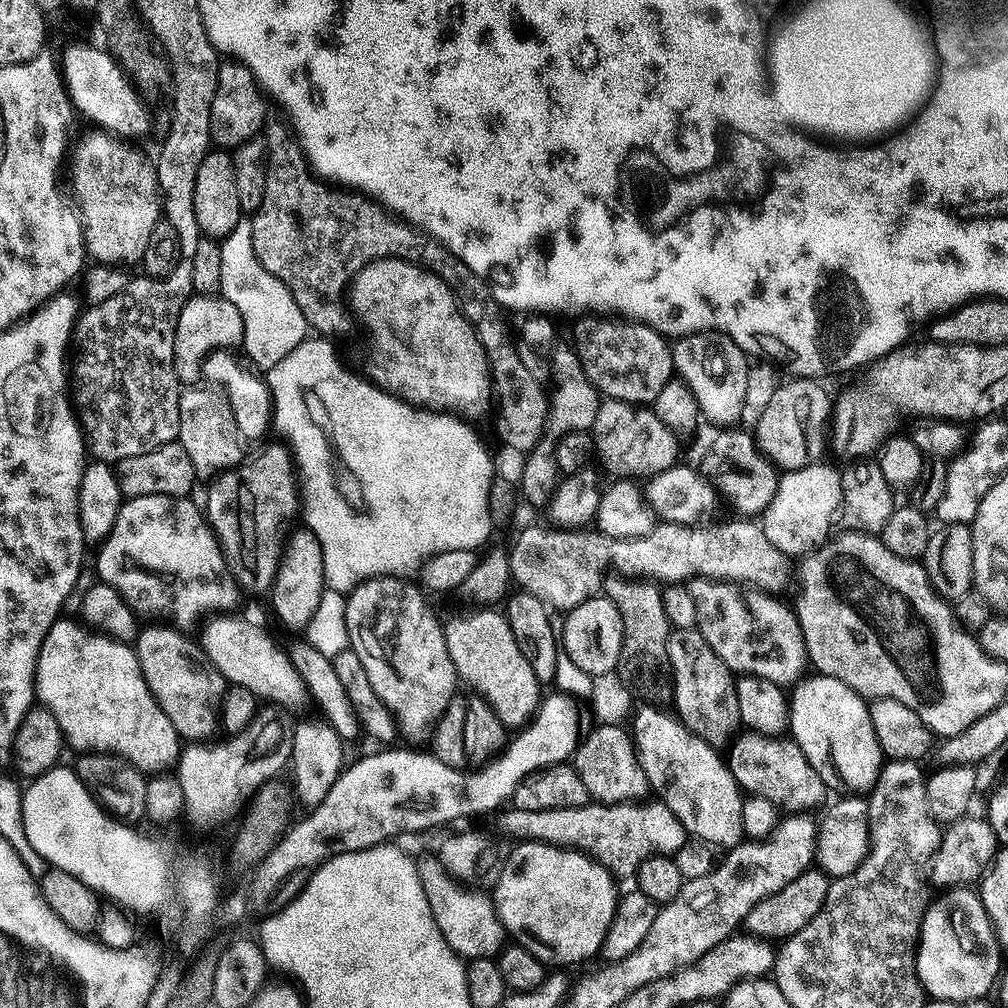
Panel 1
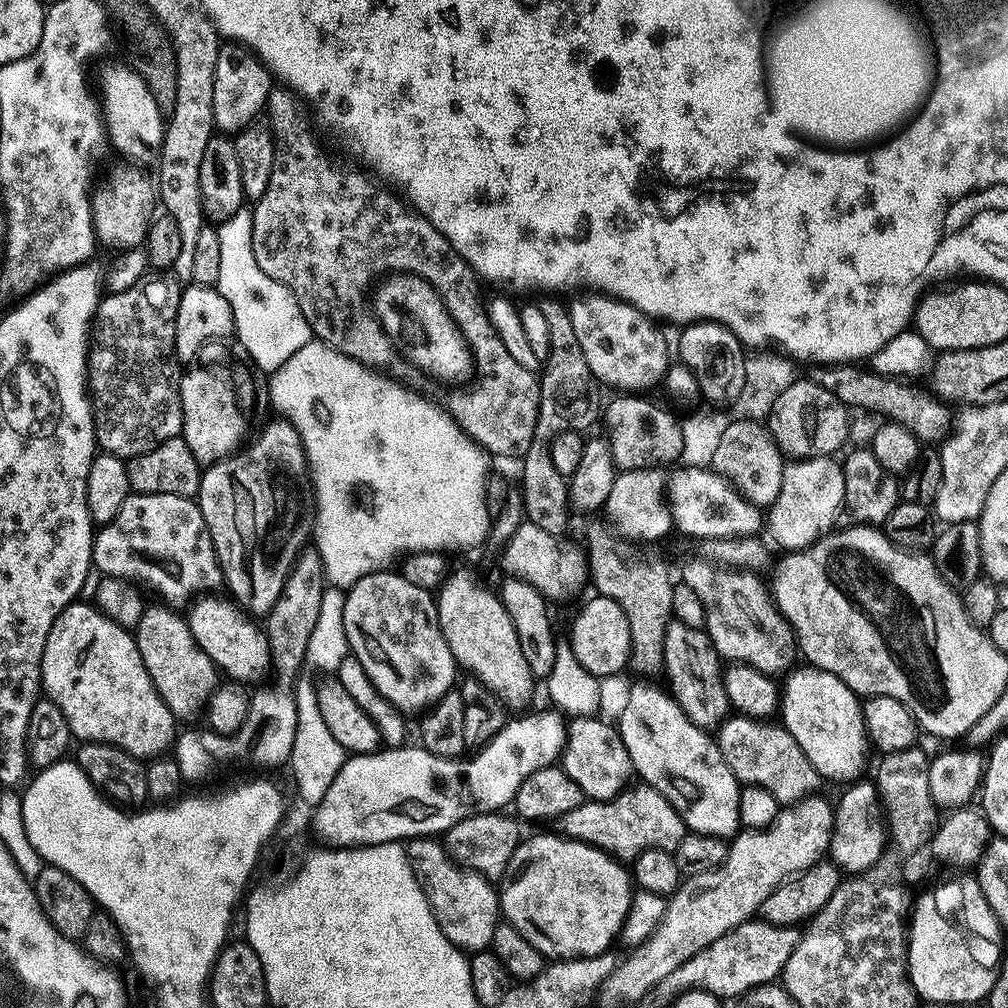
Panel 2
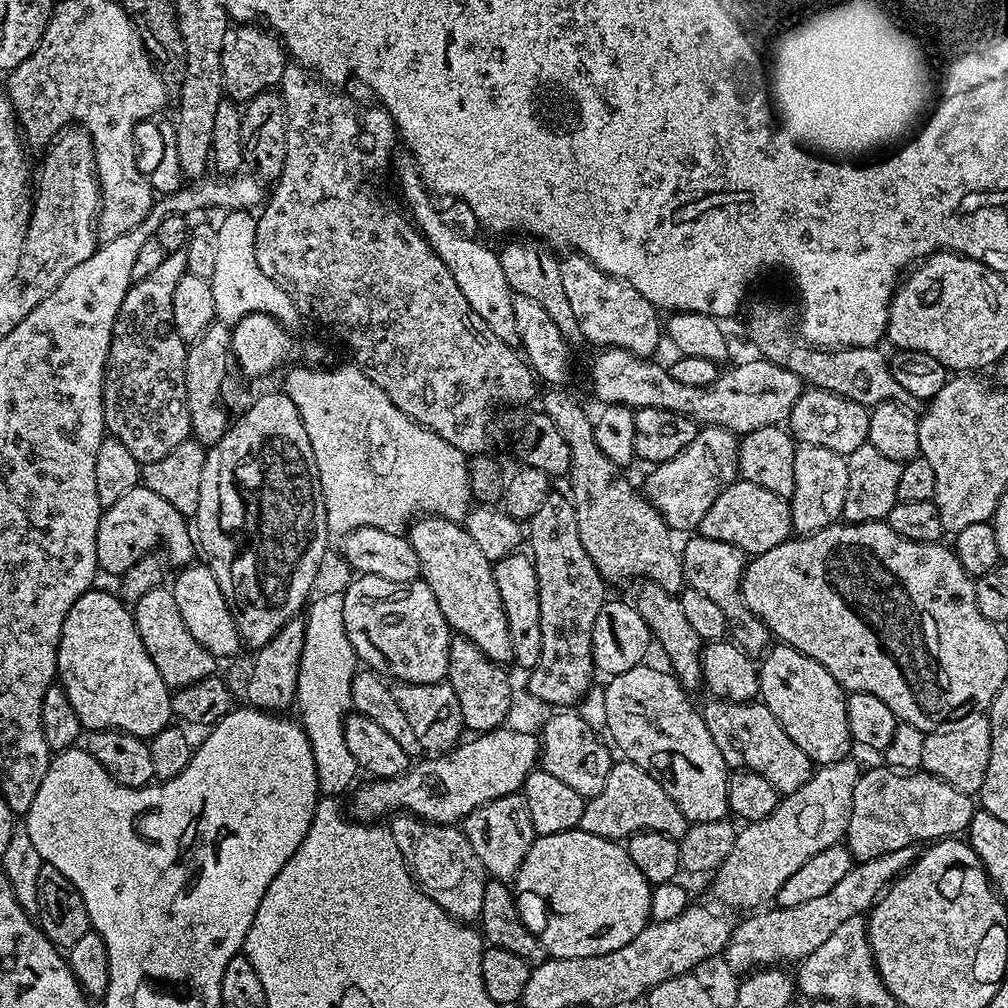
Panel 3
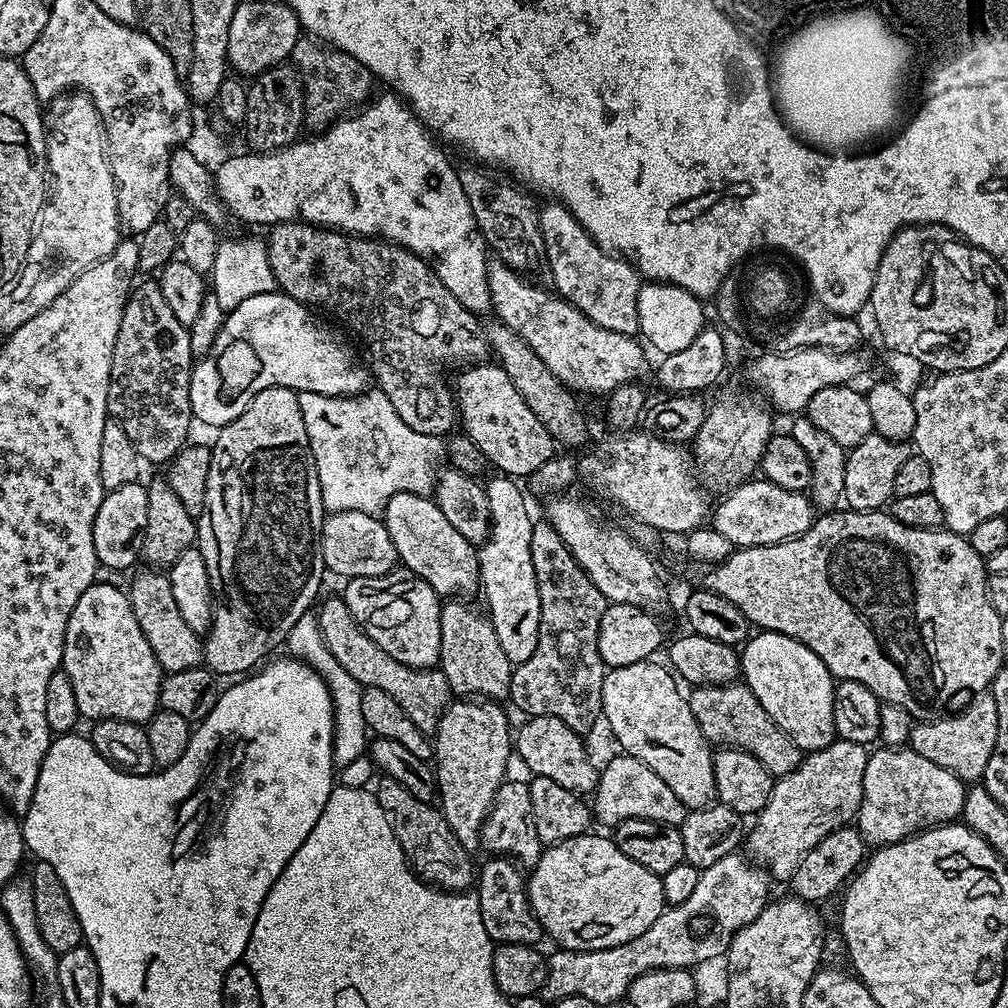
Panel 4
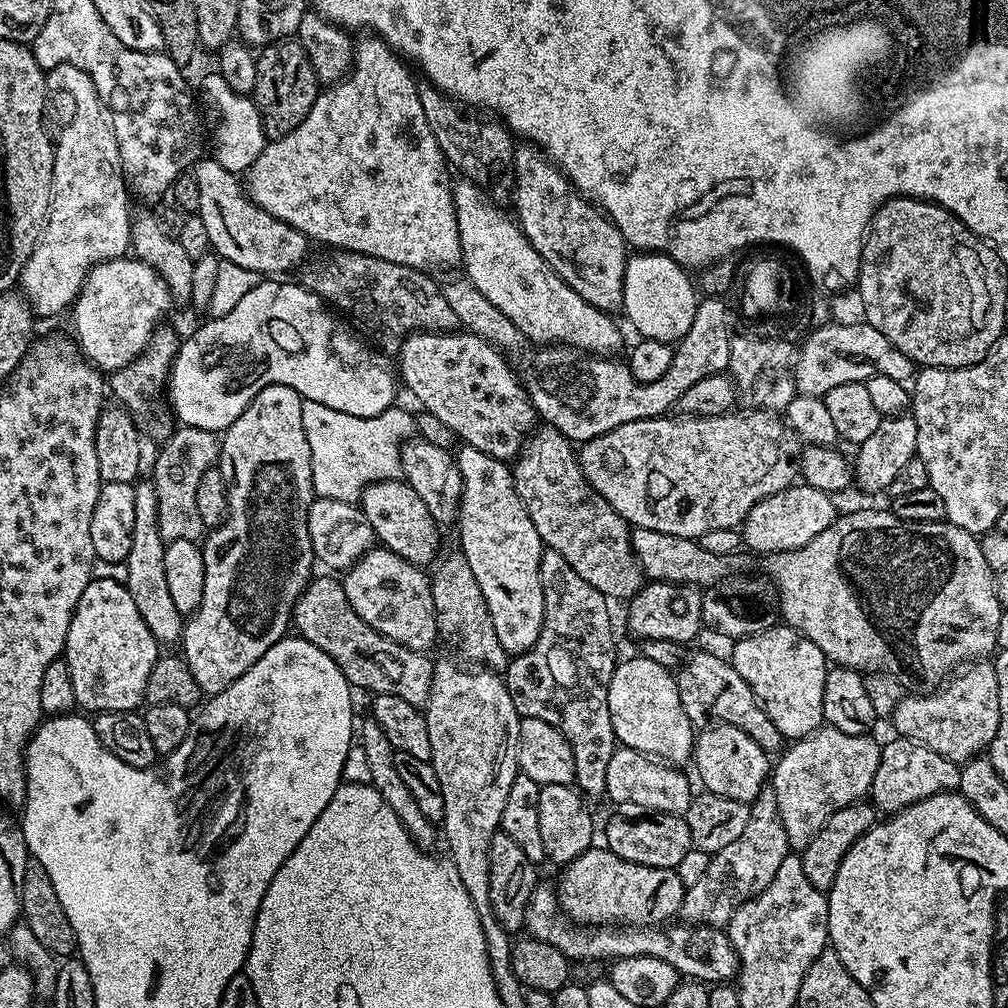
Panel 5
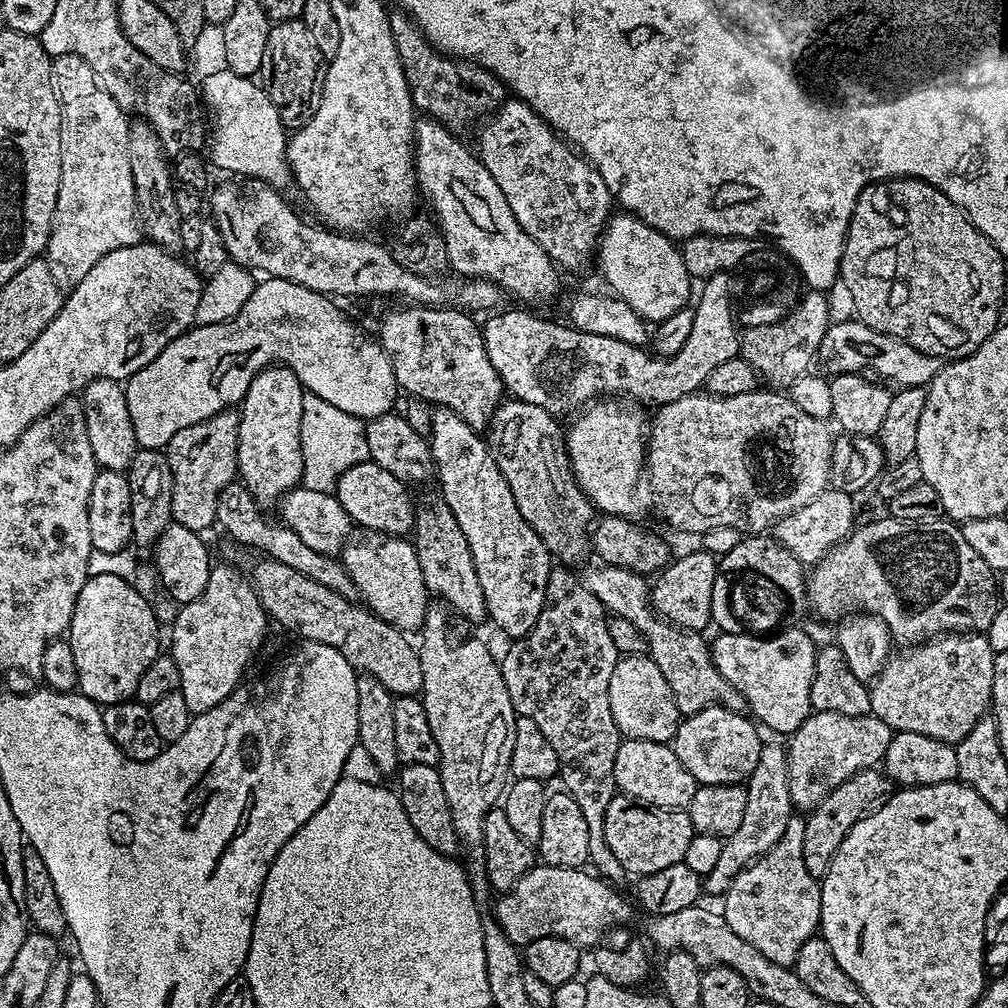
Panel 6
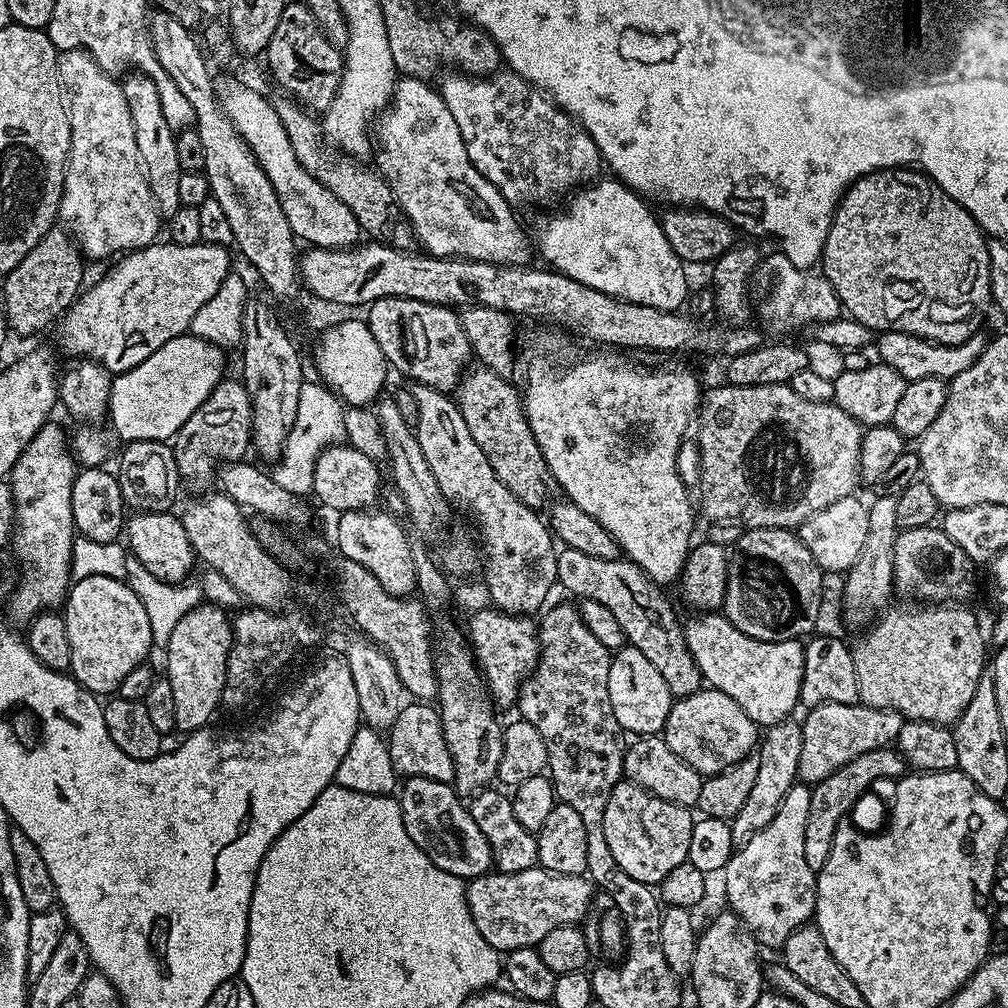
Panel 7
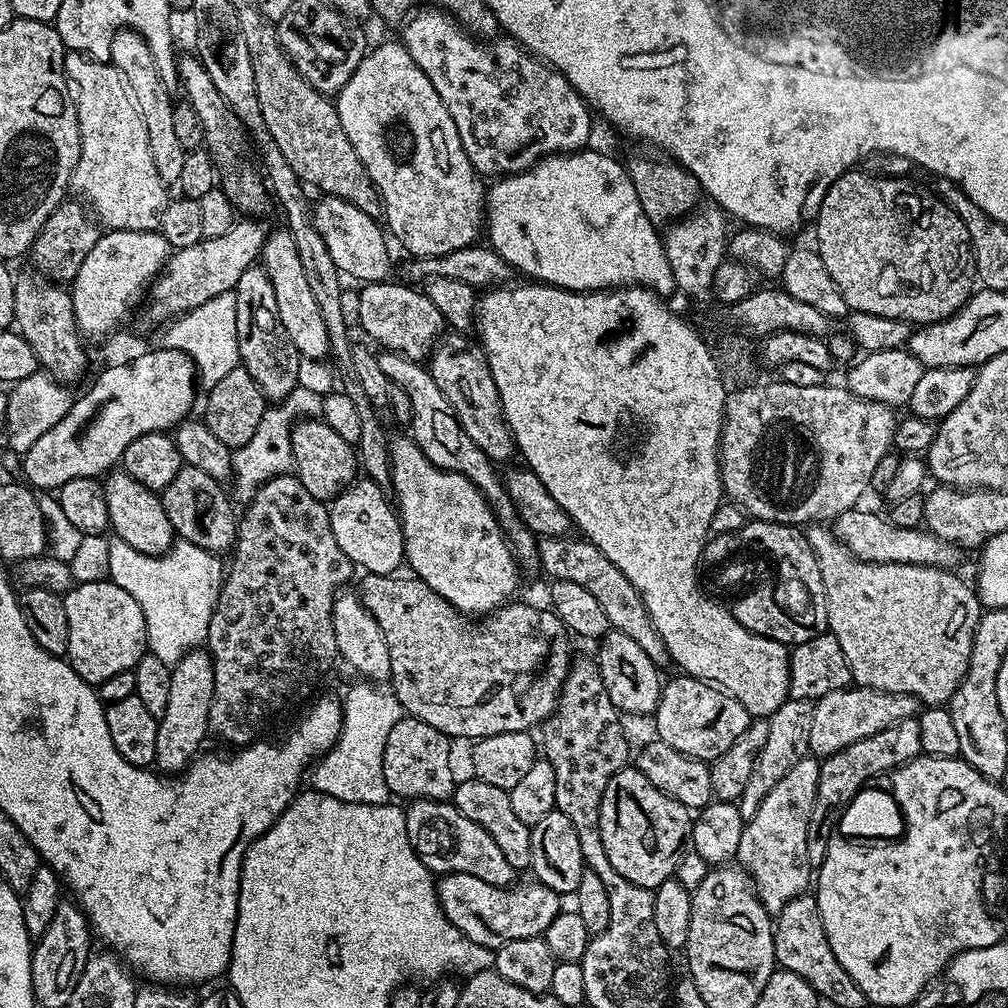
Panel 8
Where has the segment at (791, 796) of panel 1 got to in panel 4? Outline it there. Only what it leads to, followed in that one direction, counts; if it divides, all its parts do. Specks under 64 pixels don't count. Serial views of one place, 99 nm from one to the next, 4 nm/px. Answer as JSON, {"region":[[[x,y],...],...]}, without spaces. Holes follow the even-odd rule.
{"region":[[[743,682],[730,684],[702,684],[687,693],[688,705],[702,730],[702,734],[713,746],[731,746],[750,753],[773,778],[790,774],[800,765],[800,747],[766,714],[762,702],[754,698],[748,685]]]}

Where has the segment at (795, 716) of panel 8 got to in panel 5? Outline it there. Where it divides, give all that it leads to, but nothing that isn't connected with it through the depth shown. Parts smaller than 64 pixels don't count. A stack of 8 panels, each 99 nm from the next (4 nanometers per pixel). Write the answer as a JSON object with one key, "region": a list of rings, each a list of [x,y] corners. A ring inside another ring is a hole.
{"region":[[[770,786],[758,794],[748,805],[750,822],[742,830],[742,835],[734,838],[730,846],[711,853],[712,861],[706,866],[706,874],[699,882],[694,882],[684,893],[680,916],[689,924],[708,924],[712,928],[727,925],[728,920],[738,910],[742,902],[757,896],[770,884],[778,866],[790,855],[788,835],[778,814],[778,800]]]}

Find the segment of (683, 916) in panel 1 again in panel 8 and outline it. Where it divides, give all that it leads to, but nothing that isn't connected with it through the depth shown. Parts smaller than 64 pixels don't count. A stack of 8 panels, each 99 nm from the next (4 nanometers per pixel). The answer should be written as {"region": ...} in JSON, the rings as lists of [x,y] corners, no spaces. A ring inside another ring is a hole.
{"region":[[[849,686],[842,690],[834,690],[834,694],[826,694],[821,700],[815,701],[814,704],[814,722],[810,722],[810,742],[808,750],[811,755],[817,758],[823,758],[834,754],[838,750],[846,750],[846,746],[850,746],[850,742],[858,742],[858,738],[870,738],[870,734],[878,734],[880,730],[886,730],[890,726],[894,726],[903,720],[911,720],[921,711],[922,705],[919,700],[916,700],[910,694],[894,694],[893,692],[879,692],[873,688],[861,688],[859,686]]]}

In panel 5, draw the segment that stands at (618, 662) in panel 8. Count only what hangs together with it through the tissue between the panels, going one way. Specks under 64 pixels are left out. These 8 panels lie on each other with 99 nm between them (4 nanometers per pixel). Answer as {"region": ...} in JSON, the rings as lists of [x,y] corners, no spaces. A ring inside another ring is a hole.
{"region":[[[633,656],[633,660],[621,659],[617,663],[608,687],[610,722],[617,741],[623,747],[644,752],[665,764],[687,765],[692,759],[697,733],[690,718],[686,718],[686,710],[682,710],[675,675],[658,666],[658,662],[650,662],[650,658]]]}

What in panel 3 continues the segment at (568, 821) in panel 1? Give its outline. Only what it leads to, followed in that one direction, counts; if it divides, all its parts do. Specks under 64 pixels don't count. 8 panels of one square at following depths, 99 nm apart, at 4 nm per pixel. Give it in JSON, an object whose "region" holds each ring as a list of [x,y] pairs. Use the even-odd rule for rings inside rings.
{"region":[[[621,759],[613,763],[606,786],[602,786],[599,794],[585,803],[578,826],[584,832],[598,834],[598,838],[617,842],[627,841],[629,836],[635,836],[637,832],[661,832],[678,842],[686,834],[689,823],[656,779],[637,764]]]}

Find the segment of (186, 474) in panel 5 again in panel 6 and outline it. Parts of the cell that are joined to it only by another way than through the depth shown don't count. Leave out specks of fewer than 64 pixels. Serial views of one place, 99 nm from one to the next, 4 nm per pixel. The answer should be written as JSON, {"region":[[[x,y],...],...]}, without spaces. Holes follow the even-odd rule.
{"region":[[[225,410],[198,422],[194,426],[186,426],[186,430],[178,430],[174,438],[170,438],[166,455],[172,471],[172,518],[186,530],[207,533],[208,527],[216,524],[216,506],[218,494],[237,479],[236,451],[238,450],[238,426],[240,413],[236,410]]]}

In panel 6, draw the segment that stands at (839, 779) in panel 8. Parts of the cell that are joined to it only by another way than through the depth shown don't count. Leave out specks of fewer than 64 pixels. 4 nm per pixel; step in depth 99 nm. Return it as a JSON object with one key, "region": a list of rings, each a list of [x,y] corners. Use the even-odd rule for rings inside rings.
{"region":[[[879,767],[867,768],[842,782],[842,786],[834,786],[817,808],[811,809],[804,820],[804,837],[802,838],[802,858],[806,861],[806,870],[815,880],[823,880],[830,870],[830,862],[834,862],[834,854],[838,854],[838,846],[842,846],[842,838],[850,834],[850,826],[854,826],[862,818],[866,818],[884,803],[893,791],[894,785]]]}

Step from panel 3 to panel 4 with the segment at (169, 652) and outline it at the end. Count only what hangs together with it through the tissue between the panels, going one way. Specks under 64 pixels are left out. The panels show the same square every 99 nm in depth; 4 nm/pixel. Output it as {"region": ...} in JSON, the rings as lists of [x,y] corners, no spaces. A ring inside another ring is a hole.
{"region":[[[160,570],[144,571],[148,572],[140,572],[136,577],[131,577],[127,594],[130,606],[134,610],[134,618],[138,618],[138,626],[142,626],[142,634],[146,634],[150,650],[154,650],[154,658],[165,673],[201,667],[204,658],[201,633],[186,626],[182,613],[174,603],[174,593],[170,590],[167,575]]]}

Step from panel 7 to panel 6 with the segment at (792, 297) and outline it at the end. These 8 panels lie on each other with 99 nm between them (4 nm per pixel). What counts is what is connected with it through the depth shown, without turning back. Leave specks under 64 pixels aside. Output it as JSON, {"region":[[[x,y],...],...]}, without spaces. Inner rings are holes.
{"region":[[[812,290],[809,296],[799,301],[796,307],[778,322],[766,326],[744,328],[740,332],[740,354],[750,366],[754,366],[759,379],[764,380],[769,389],[788,390],[792,383],[809,371],[808,368],[817,359],[822,338],[830,323],[828,316],[827,295],[820,290]]]}

